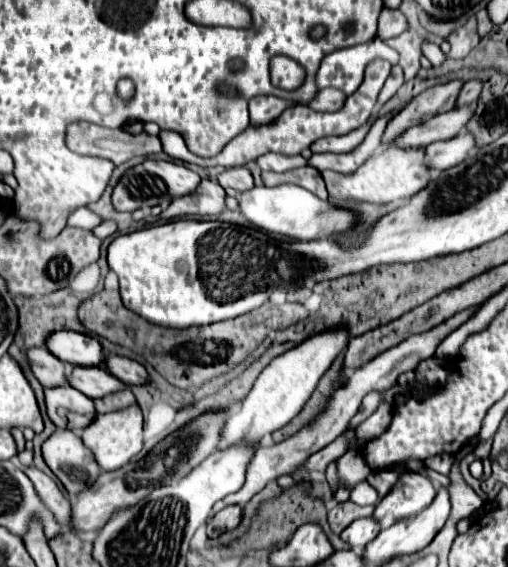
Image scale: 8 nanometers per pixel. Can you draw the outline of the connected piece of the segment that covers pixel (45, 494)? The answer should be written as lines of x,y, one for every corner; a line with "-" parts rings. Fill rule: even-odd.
26,467
24,473
28,475
28,479
34,483
36,491
38,491
38,497
42,499
42,503
54,513
56,521
64,527
64,529
72,529
70,525
70,501
62,495
62,491
56,487
56,483
44,475
42,471
38,471
36,467

